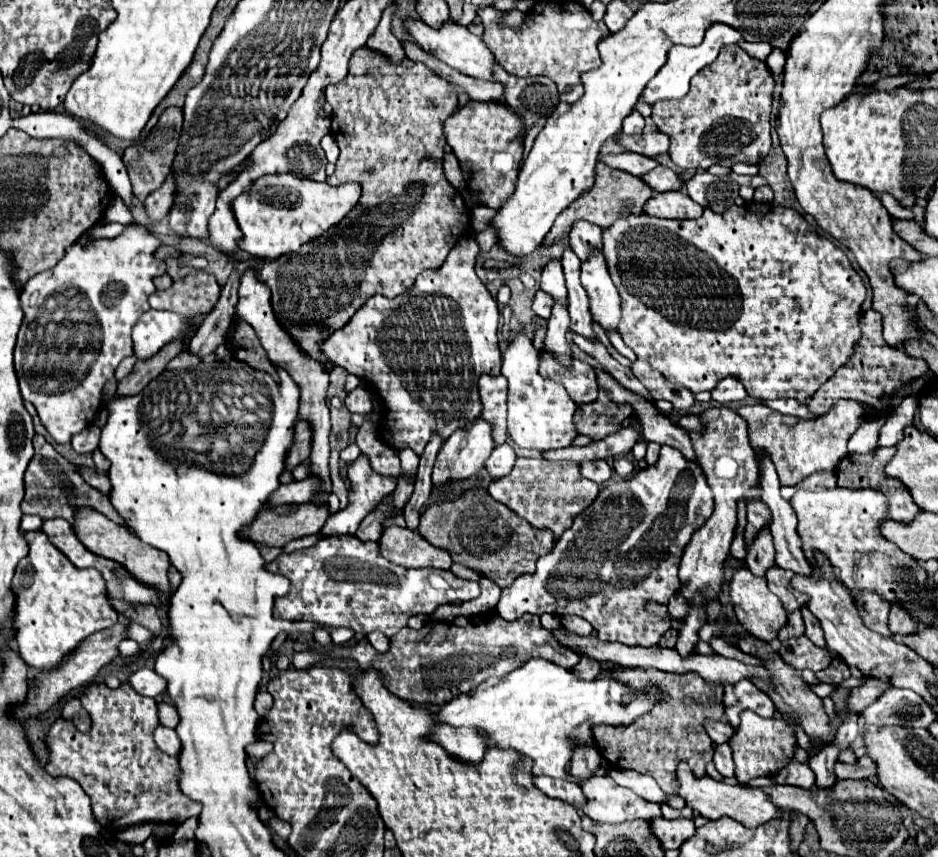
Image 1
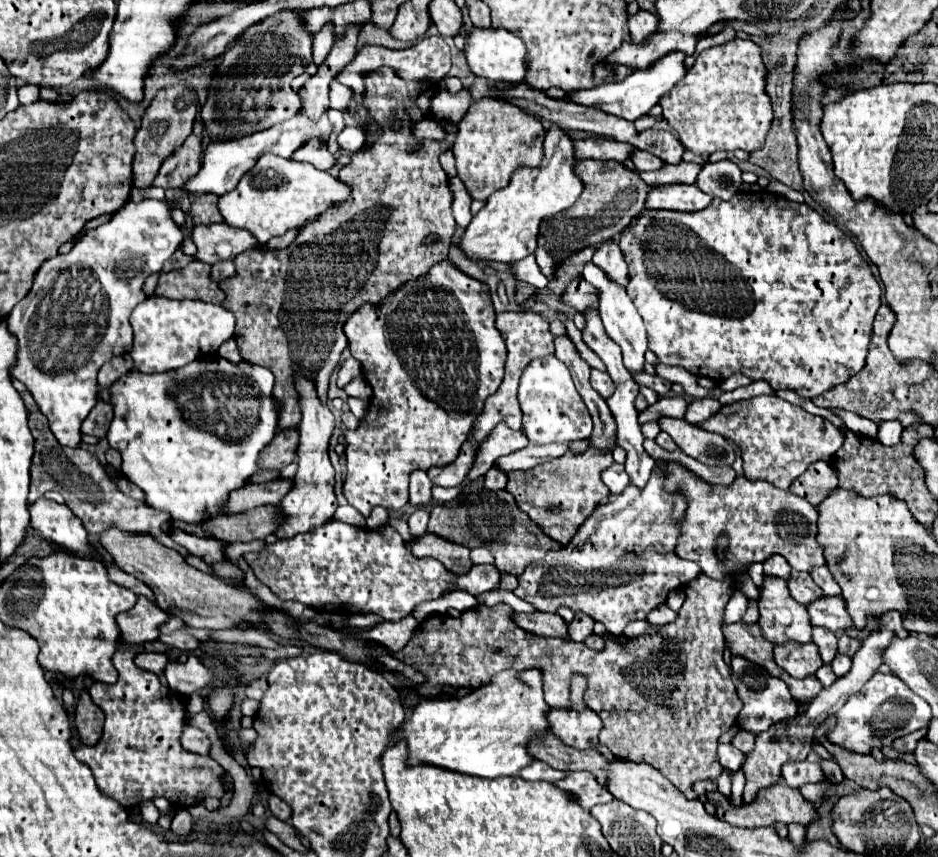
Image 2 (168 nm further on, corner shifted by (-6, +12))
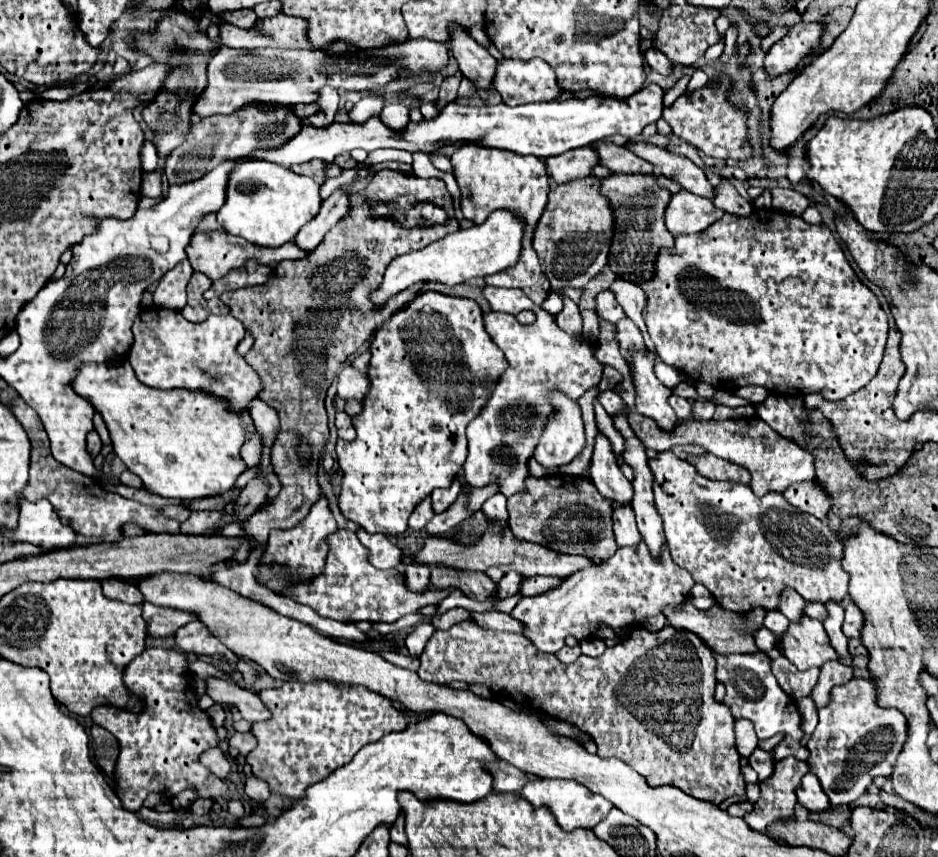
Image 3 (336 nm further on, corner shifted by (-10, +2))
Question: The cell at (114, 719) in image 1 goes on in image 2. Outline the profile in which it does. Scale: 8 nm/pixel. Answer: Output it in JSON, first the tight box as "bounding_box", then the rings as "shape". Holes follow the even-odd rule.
{"bounding_box":[75,646,225,808],"shape":[[[121,646],[113,656],[119,680],[111,686],[95,682],[89,688],[91,700],[105,712],[103,738],[93,748],[77,748],[75,756],[93,770],[99,790],[125,808],[157,796],[183,808],[189,808],[207,796],[223,798],[225,770],[211,756],[193,754],[181,746],[187,696],[163,686],[153,672],[139,668],[133,662],[135,654],[133,648]]]}

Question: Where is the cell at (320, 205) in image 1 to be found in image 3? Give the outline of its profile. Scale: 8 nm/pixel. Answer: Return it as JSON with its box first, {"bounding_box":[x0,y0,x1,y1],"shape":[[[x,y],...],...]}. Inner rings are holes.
{"bounding_box":[217,160,321,248],"shape":[[[249,160],[231,172],[227,200],[217,212],[217,222],[233,236],[241,236],[259,246],[277,248],[279,244],[291,242],[295,234],[319,214],[319,210],[321,196],[315,180],[265,160]]]}

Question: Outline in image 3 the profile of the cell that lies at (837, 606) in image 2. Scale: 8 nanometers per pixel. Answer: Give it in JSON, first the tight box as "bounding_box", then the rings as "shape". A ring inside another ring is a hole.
{"bounding_box":[845,602,863,638],"shape":[[[847,602],[847,606],[845,606],[845,636],[847,638],[859,638],[861,624],[863,624],[861,610],[853,602]]]}

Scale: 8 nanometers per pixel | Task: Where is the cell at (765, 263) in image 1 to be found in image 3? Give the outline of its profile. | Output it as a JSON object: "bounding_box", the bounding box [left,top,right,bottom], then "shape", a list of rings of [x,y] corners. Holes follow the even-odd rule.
{"bounding_box":[641,210,887,400],"shape":[[[755,210],[751,216],[731,216],[723,214],[721,220],[711,224],[711,228],[705,228],[697,234],[687,236],[675,236],[675,244],[671,248],[663,248],[655,260],[655,276],[651,280],[643,280],[641,284],[647,304],[643,308],[643,320],[647,324],[649,336],[655,344],[659,360],[665,364],[677,368],[681,374],[685,374],[691,380],[707,382],[715,386],[717,390],[733,392],[747,384],[759,384],[767,388],[771,394],[791,394],[791,396],[807,396],[811,392],[823,394],[827,400],[843,400],[849,394],[861,390],[875,378],[877,368],[883,358],[883,348],[887,342],[887,314],[879,304],[879,298],[857,278],[855,270],[851,268],[849,260],[845,258],[841,244],[833,238],[831,230],[823,224],[807,224],[801,216],[787,214],[781,210]]]}

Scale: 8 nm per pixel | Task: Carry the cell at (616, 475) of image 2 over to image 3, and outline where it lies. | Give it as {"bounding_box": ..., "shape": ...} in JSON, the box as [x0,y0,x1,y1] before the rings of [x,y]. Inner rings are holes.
{"bounding_box":[613,504,639,546],"shape":[[[631,504],[613,506],[613,522],[615,522],[615,542],[617,546],[635,546],[639,542],[639,530],[635,524],[635,514]]]}

